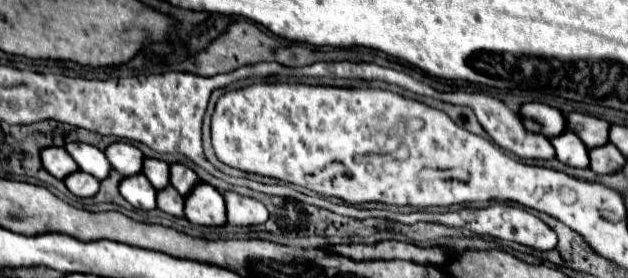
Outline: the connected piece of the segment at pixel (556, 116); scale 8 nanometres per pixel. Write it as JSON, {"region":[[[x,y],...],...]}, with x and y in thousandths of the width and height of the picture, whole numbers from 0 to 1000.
{"region":[[[846,367],[830,388],[830,424],[839,468],[881,496],[881,475],[900,475],[900,410],[881,381]]]}

